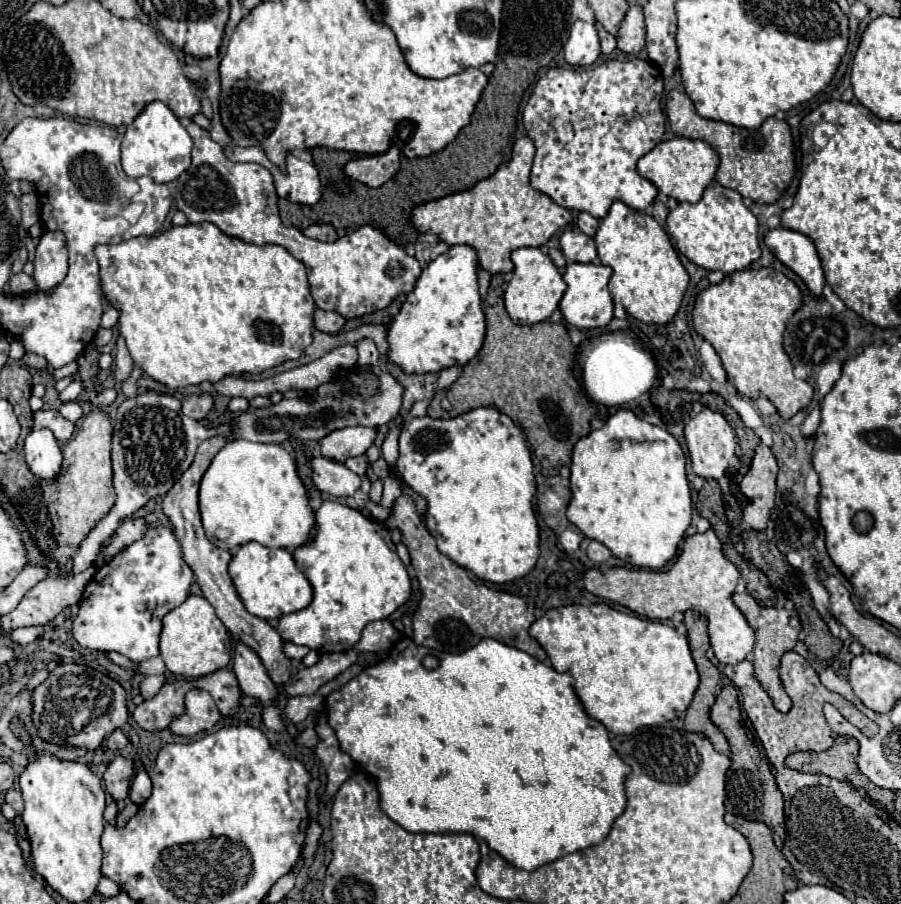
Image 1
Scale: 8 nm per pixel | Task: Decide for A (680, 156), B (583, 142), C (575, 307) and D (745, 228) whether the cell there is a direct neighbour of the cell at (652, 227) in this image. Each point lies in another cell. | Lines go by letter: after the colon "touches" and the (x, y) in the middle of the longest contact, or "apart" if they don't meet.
A: apart
B: touches (622, 202)
C: touches (608, 279)
D: touches (669, 238)

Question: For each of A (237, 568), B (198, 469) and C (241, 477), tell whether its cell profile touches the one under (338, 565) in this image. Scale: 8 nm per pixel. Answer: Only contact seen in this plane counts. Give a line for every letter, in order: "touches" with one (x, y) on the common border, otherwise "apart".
A: touches (308, 582)
B: touches (278, 632)
C: touches (311, 530)

